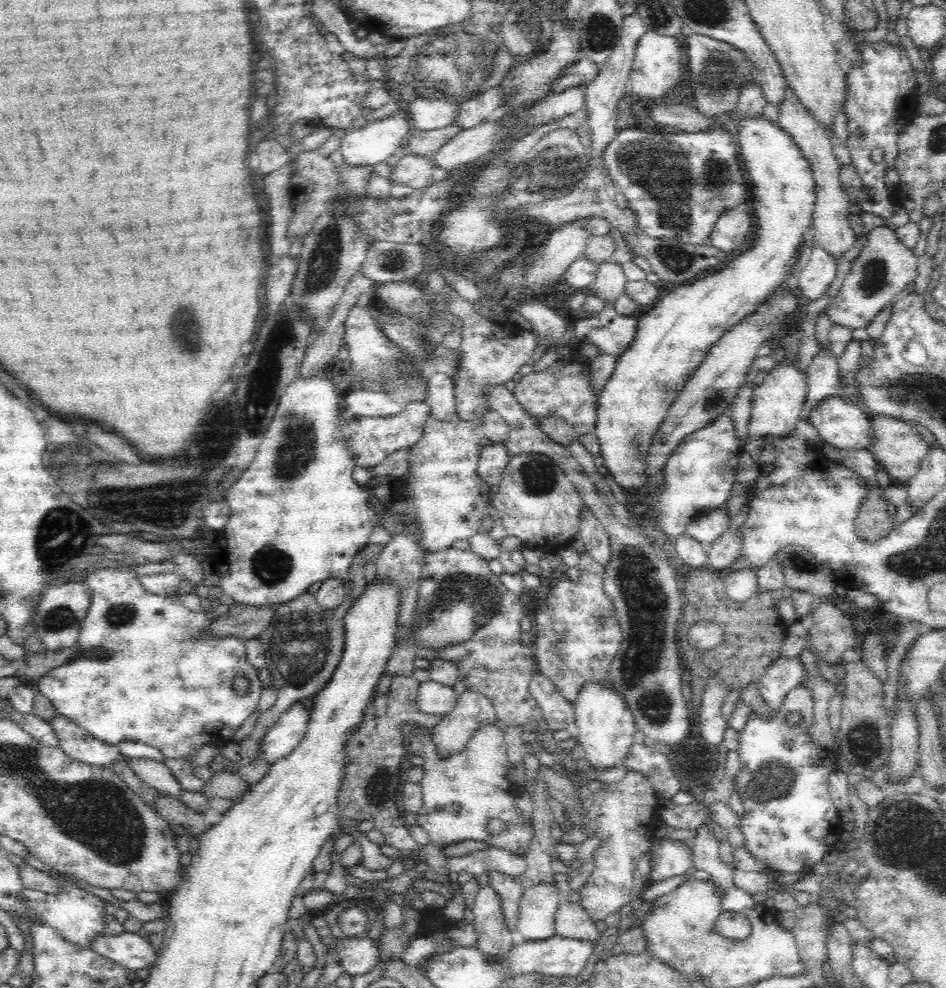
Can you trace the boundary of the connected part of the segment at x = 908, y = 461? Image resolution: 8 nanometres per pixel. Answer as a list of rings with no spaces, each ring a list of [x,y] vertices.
[[[876,416],[871,420],[872,440],[868,448],[873,454],[878,468],[884,470],[892,478],[908,482],[918,472],[919,466],[928,454],[929,445],[920,437],[912,424],[891,416]]]

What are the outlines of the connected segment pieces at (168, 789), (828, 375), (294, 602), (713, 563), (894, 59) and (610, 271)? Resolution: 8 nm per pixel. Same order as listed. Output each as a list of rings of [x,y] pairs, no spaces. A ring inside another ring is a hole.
[[[128,760],[128,765],[136,776],[162,796],[178,797],[183,791],[174,773],[164,762],[156,760]]]
[[[819,350],[814,354],[812,362],[806,368],[806,400],[804,403],[804,419],[808,419],[810,411],[814,410],[826,397],[837,394],[839,387],[838,357],[829,350]]]
[[[345,587],[345,599],[335,609],[322,609],[312,594],[304,593],[288,602],[275,605],[275,611],[269,627],[258,636],[263,643],[264,654],[271,684],[278,691],[276,704],[264,713],[260,713],[253,735],[238,744],[242,760],[238,775],[248,784],[258,782],[267,772],[272,763],[260,761],[258,750],[263,734],[297,702],[309,701],[316,693],[330,682],[334,669],[338,666],[344,650],[345,632],[343,618],[351,607],[350,589]]]
[[[730,530],[721,534],[715,541],[707,548],[708,562],[706,567],[713,571],[727,569],[732,562],[740,558],[742,550],[742,537],[738,531],[732,532]]]
[[[861,39],[858,51],[860,51],[858,64],[846,68],[846,100],[842,104],[847,127],[844,140],[850,152],[850,164],[861,178],[858,208],[864,213],[881,216],[887,222],[893,216],[895,201],[885,185],[885,174],[889,168],[895,168],[898,132],[902,132],[906,124],[910,124],[910,120],[916,118],[914,108],[919,97],[915,92],[916,73],[908,60],[908,54],[900,44],[884,40],[870,43]],[[874,148],[882,148],[884,151],[882,164],[872,161],[870,153]]]
[[[610,260],[597,266],[597,278],[594,284],[594,295],[603,300],[608,305],[613,305],[614,301],[625,291],[627,283],[623,268],[620,264]]]

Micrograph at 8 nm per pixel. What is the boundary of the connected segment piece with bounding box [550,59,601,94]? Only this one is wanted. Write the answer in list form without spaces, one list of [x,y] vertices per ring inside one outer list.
[[[578,59],[574,64],[568,64],[564,72],[558,76],[558,80],[552,80],[550,92],[562,94],[568,88],[587,85],[598,76],[600,65],[588,59]]]

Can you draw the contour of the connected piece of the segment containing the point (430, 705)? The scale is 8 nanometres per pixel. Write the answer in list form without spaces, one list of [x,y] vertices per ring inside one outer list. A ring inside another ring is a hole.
[[[428,680],[419,687],[417,706],[423,714],[444,716],[454,711],[458,700],[452,687]]]

